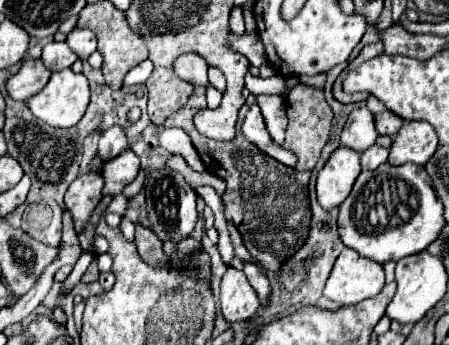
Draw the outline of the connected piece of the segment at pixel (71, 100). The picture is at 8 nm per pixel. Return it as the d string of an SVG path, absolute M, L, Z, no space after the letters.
M64 69L52 73L48 85L26 103L30 111L50 127L72 127L82 119L88 101L88 79L82 73Z

